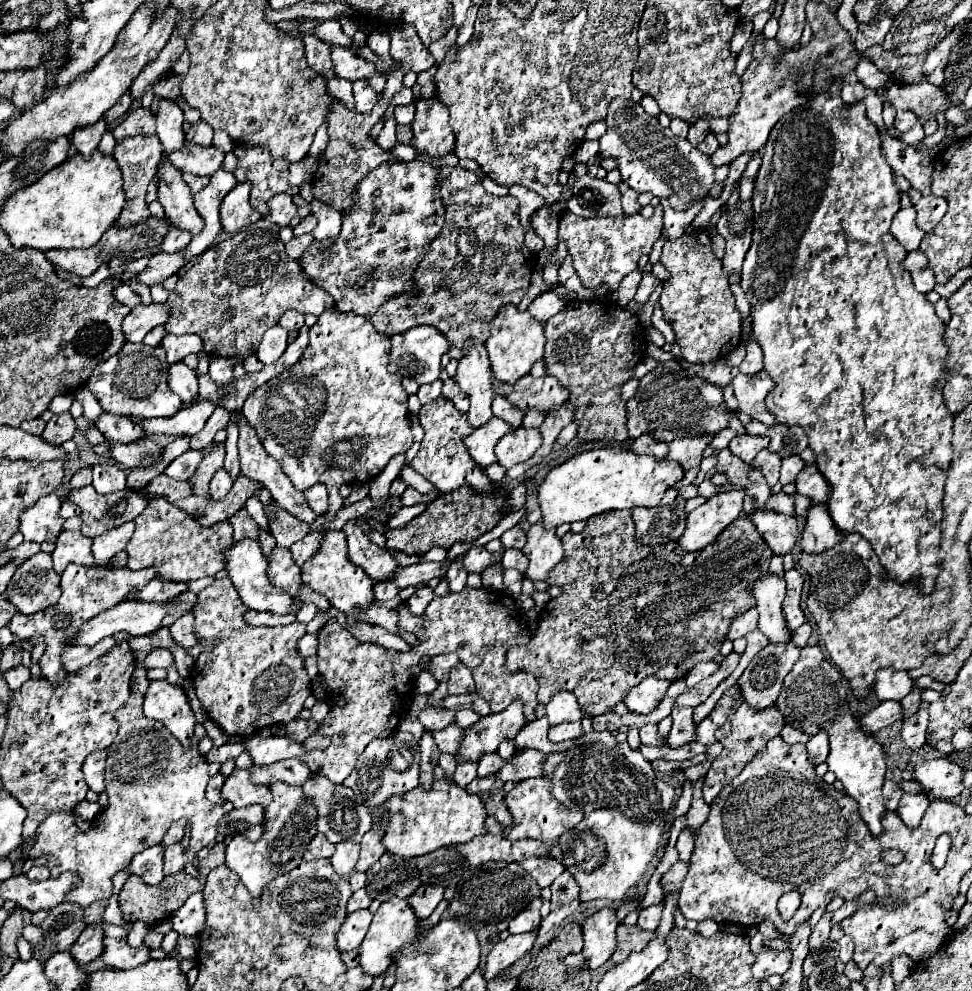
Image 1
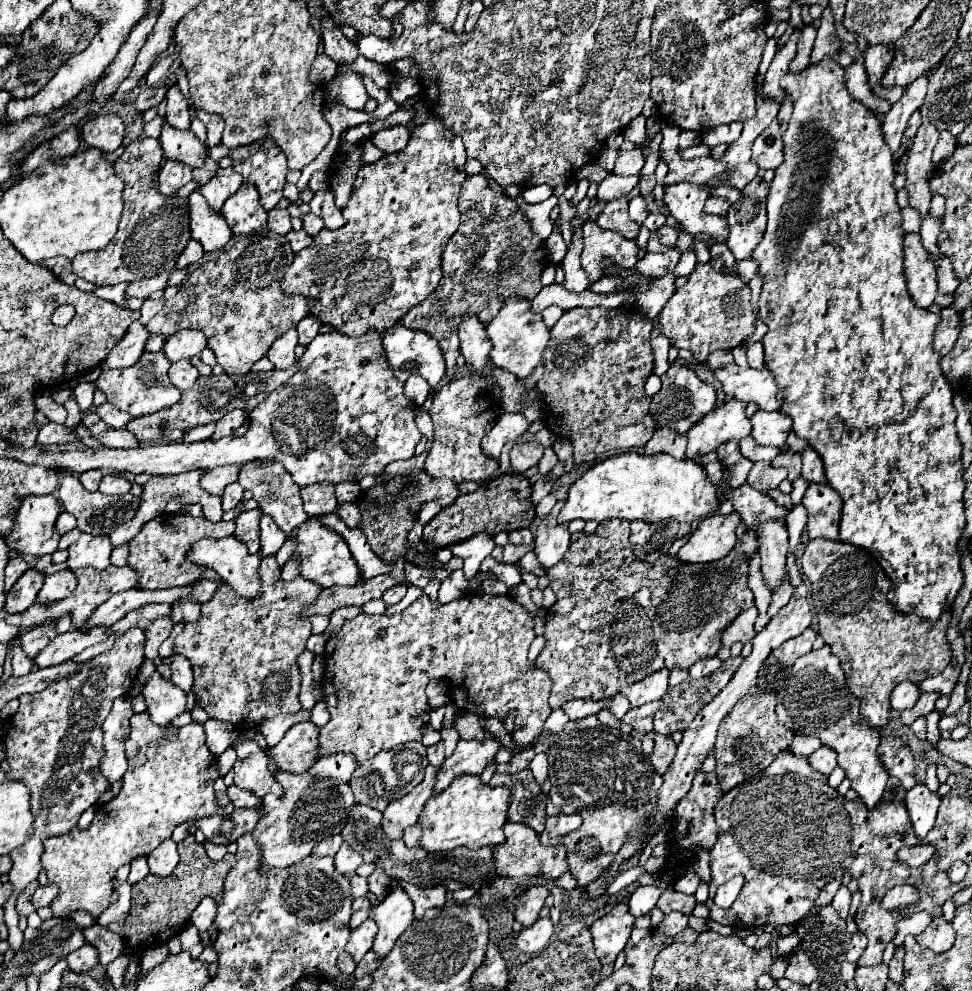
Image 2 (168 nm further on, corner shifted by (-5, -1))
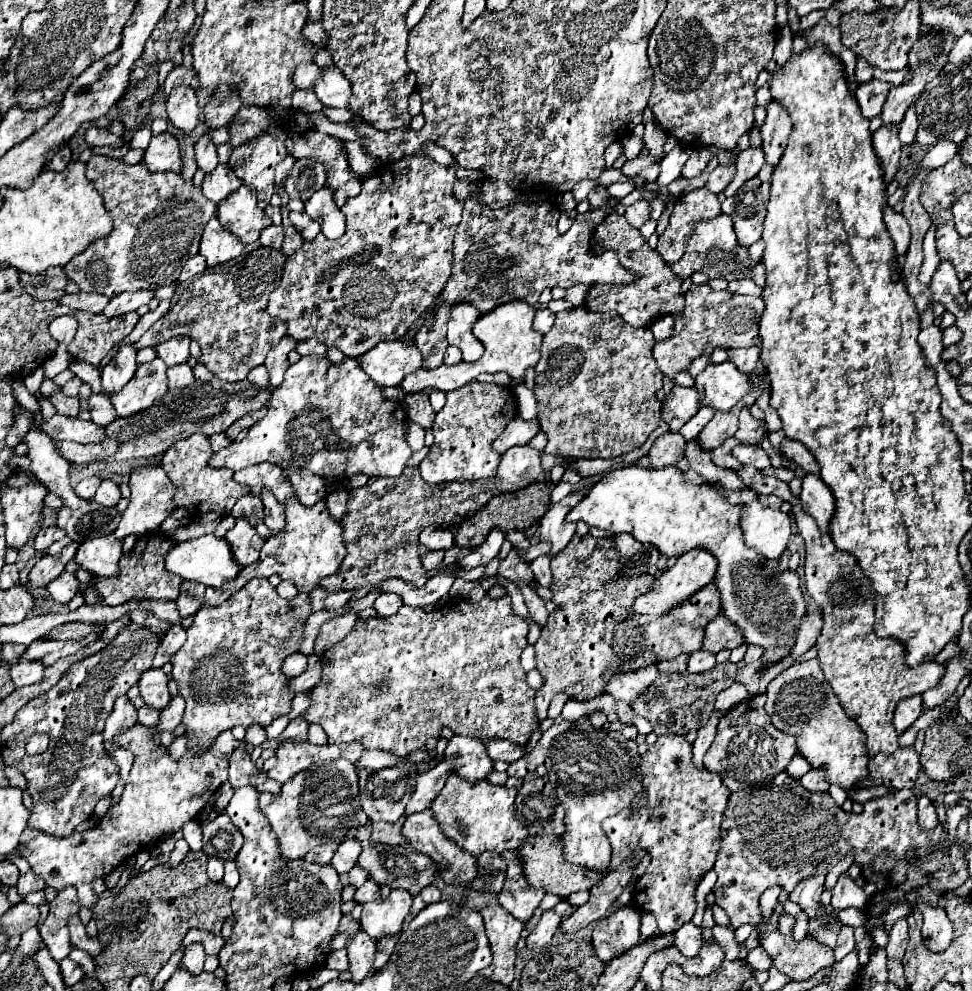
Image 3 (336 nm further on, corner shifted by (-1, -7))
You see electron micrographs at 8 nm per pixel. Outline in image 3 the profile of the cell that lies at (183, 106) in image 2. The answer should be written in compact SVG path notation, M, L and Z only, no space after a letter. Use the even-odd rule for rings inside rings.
M177 87L167 99L167 115L175 129L191 133L199 123L197 95L191 87Z

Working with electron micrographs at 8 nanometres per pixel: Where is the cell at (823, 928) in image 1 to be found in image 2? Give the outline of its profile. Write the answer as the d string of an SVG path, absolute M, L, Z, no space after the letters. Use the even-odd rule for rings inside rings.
M841 885L833 897L833 907L845 919L849 915L849 905L851 905L851 891L849 891L849 887Z

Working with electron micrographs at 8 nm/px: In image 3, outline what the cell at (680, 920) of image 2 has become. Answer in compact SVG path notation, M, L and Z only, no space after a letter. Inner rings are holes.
M685 923L673 935L675 935L673 945L677 945L677 949L685 957L695 957L697 955L699 947L701 947L701 929L699 927L695 927L693 923Z

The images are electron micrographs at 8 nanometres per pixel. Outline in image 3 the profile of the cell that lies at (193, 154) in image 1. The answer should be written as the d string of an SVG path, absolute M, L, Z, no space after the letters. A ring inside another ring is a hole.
M171 131L155 135L145 149L143 163L149 167L149 171L181 171L183 153L179 147L179 139Z

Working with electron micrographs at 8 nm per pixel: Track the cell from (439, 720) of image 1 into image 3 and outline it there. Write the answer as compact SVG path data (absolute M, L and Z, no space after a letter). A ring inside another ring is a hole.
M487 739L485 751L489 753L489 757L493 761L507 761L507 763L513 763L513 761L521 759L521 755L525 755L525 749L509 743L509 741L503 741L503 739Z

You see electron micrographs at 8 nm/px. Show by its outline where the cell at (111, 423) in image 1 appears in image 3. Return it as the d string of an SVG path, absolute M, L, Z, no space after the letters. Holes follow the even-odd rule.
M93 393L87 399L87 407L91 413L91 421L101 427L107 427L109 423L113 423L113 419L117 419L117 413L113 411L113 405L105 393L101 393L101 395Z

